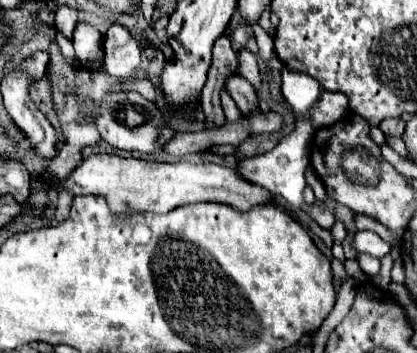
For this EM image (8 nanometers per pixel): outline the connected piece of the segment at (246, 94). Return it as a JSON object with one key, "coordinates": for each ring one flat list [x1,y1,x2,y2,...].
{"coordinates":[[230,74,226,78,226,90,234,98,234,102,238,104,242,114,250,114,250,112,258,110,256,90,252,90,252,84,248,84,248,80,244,80,242,76]]}

